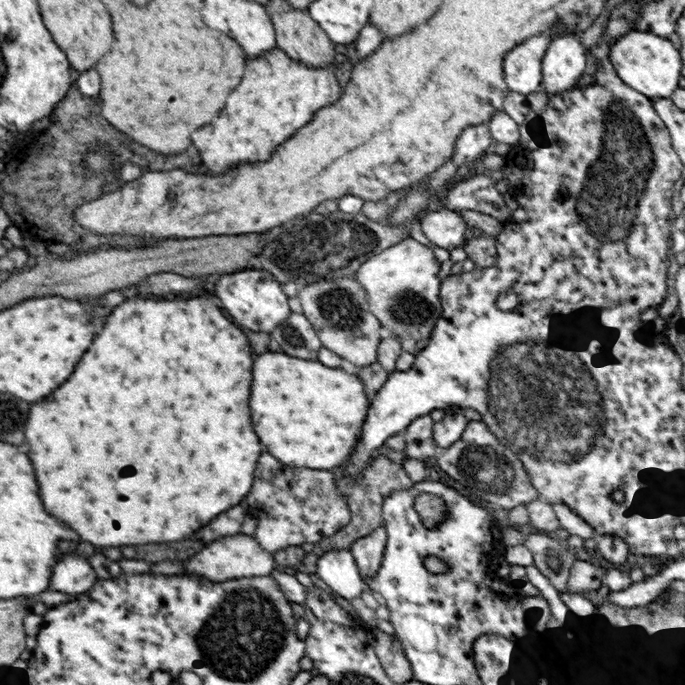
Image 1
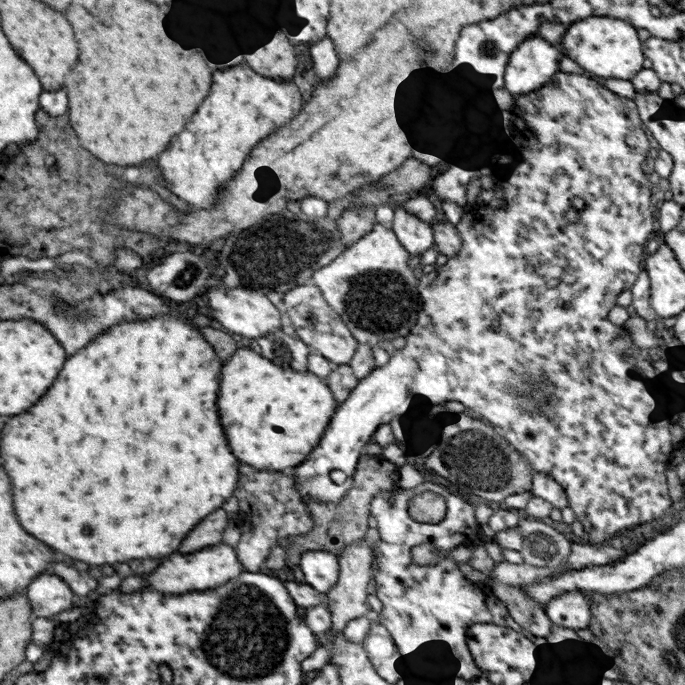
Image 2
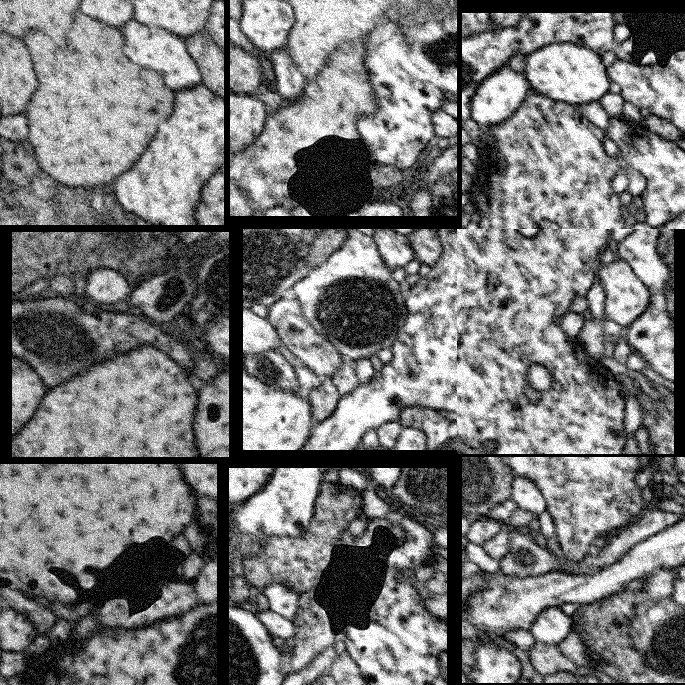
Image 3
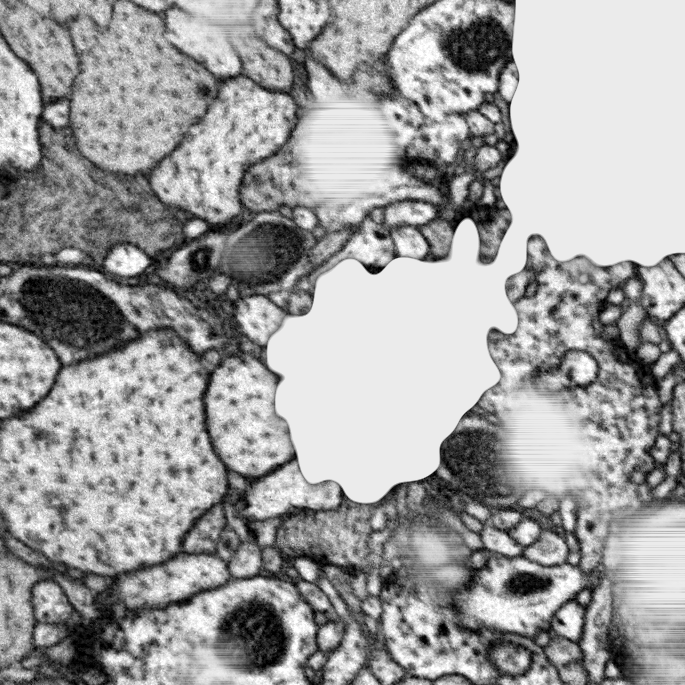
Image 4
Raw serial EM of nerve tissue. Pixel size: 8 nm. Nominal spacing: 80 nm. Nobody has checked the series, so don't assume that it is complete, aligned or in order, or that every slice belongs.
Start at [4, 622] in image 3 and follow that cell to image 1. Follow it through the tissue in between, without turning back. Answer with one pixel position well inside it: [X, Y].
[74, 575]

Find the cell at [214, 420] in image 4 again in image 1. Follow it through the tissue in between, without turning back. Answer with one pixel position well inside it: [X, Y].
[311, 417]

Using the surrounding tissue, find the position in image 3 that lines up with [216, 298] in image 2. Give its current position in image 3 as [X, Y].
[197, 322]

